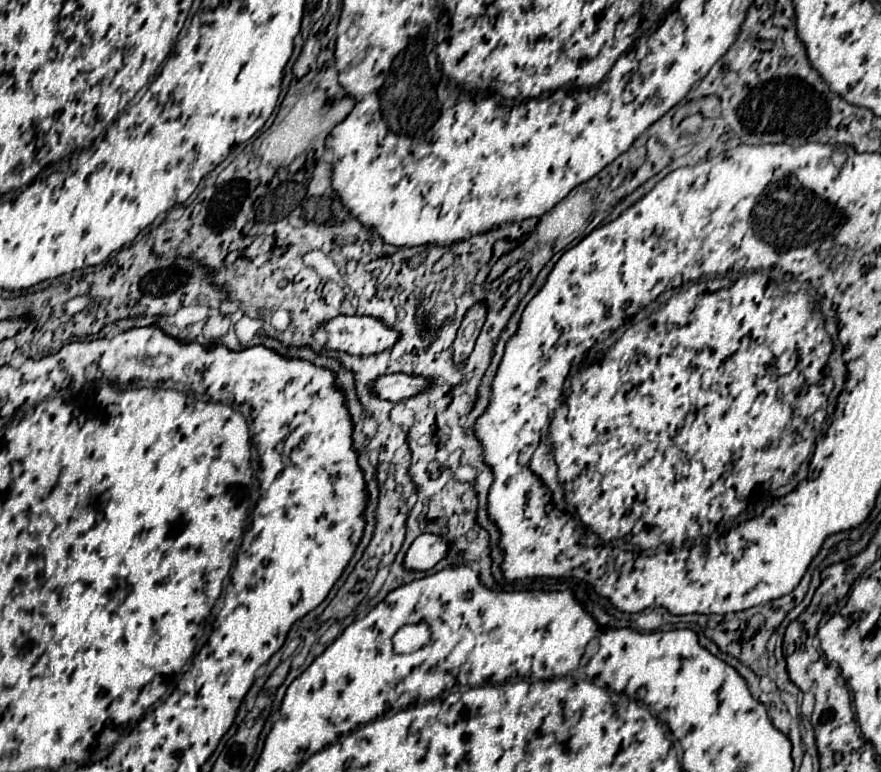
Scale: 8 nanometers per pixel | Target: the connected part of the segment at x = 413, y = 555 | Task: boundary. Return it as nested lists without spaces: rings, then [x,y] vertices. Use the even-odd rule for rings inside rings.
[[[424,533],[424,535],[416,537],[412,547],[408,549],[406,567],[414,569],[414,571],[428,571],[446,557],[446,547],[448,547],[448,543],[444,541],[442,535]]]

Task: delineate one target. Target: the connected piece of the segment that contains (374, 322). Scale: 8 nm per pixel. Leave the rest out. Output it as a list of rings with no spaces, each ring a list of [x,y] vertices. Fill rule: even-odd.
[[[340,315],[326,323],[330,331],[328,349],[346,351],[350,355],[376,355],[400,341],[400,333],[384,321],[362,315]]]

